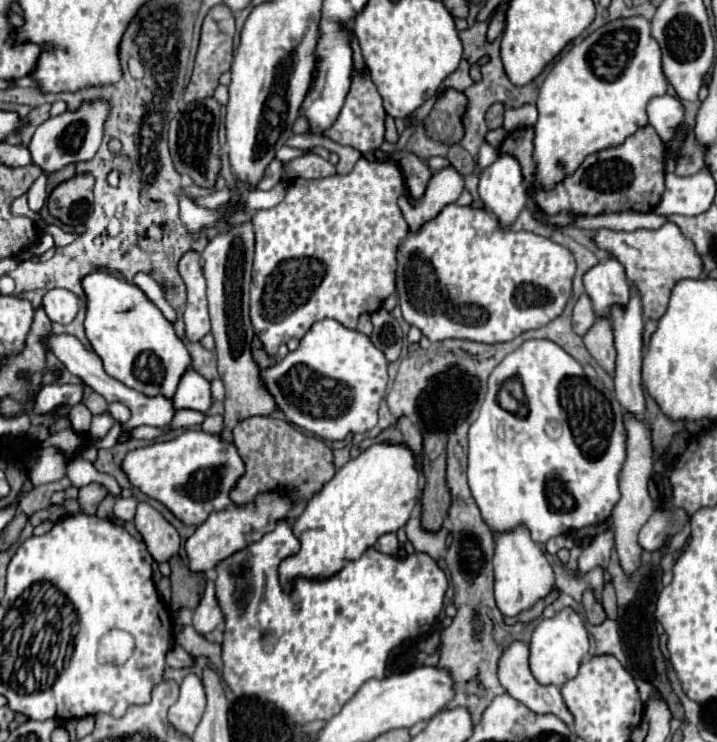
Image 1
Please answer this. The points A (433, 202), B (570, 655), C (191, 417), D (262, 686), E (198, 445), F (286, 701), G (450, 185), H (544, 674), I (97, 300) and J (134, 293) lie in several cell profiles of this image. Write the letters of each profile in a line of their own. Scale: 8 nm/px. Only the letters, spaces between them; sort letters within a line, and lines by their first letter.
A G
B H
C
D F
E
I J

